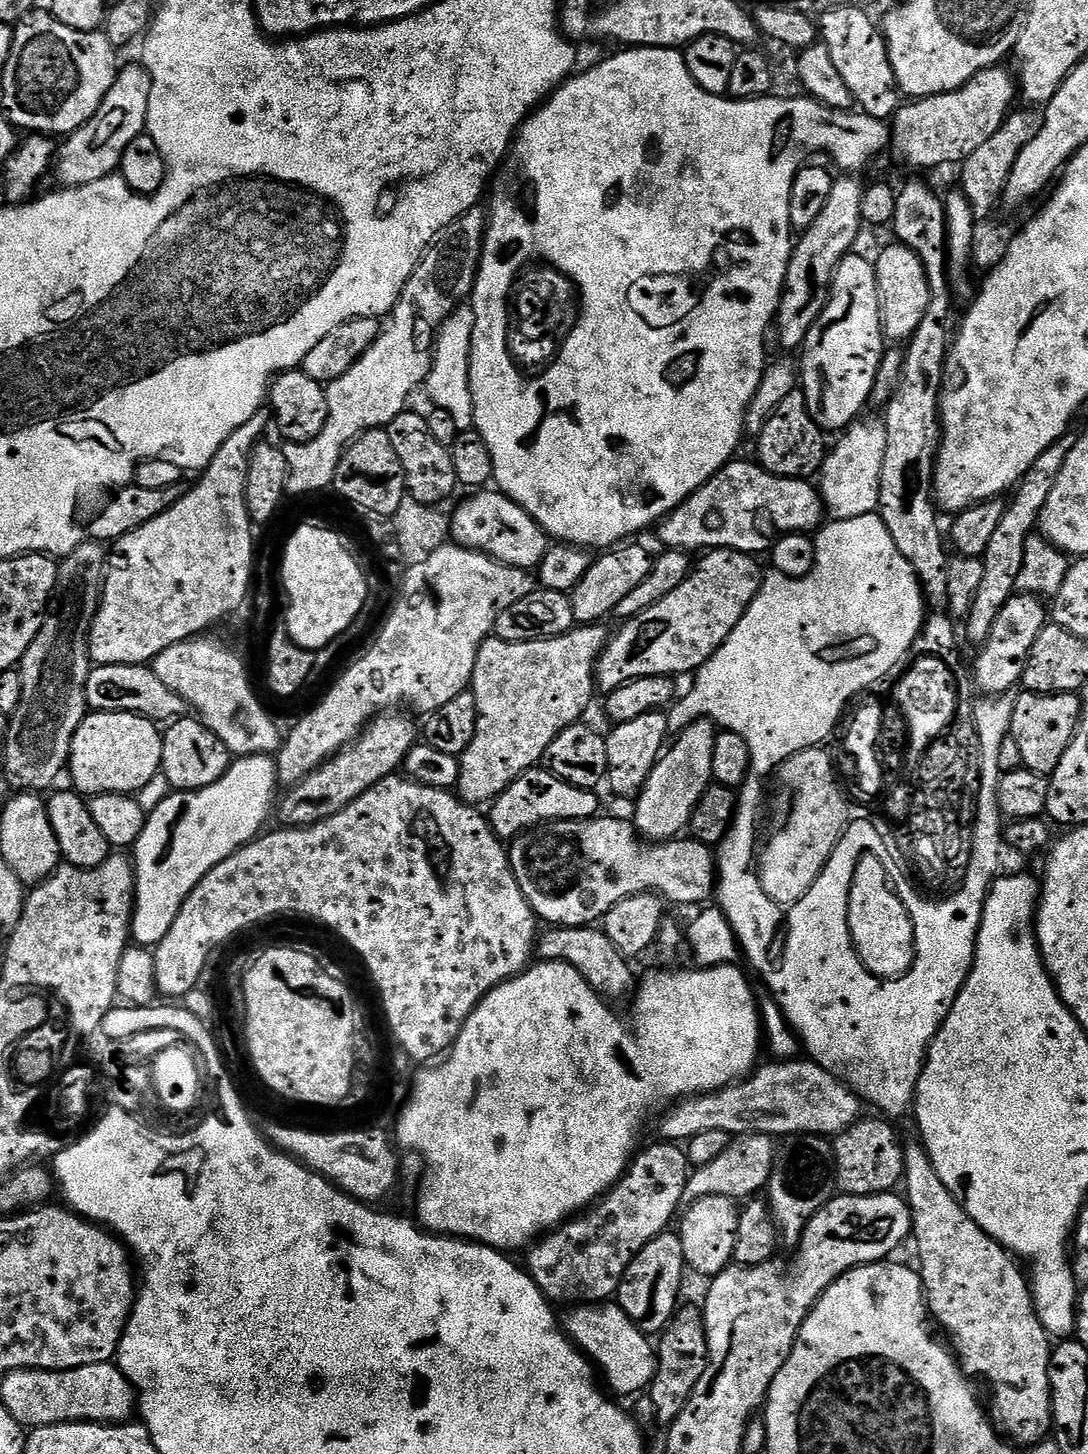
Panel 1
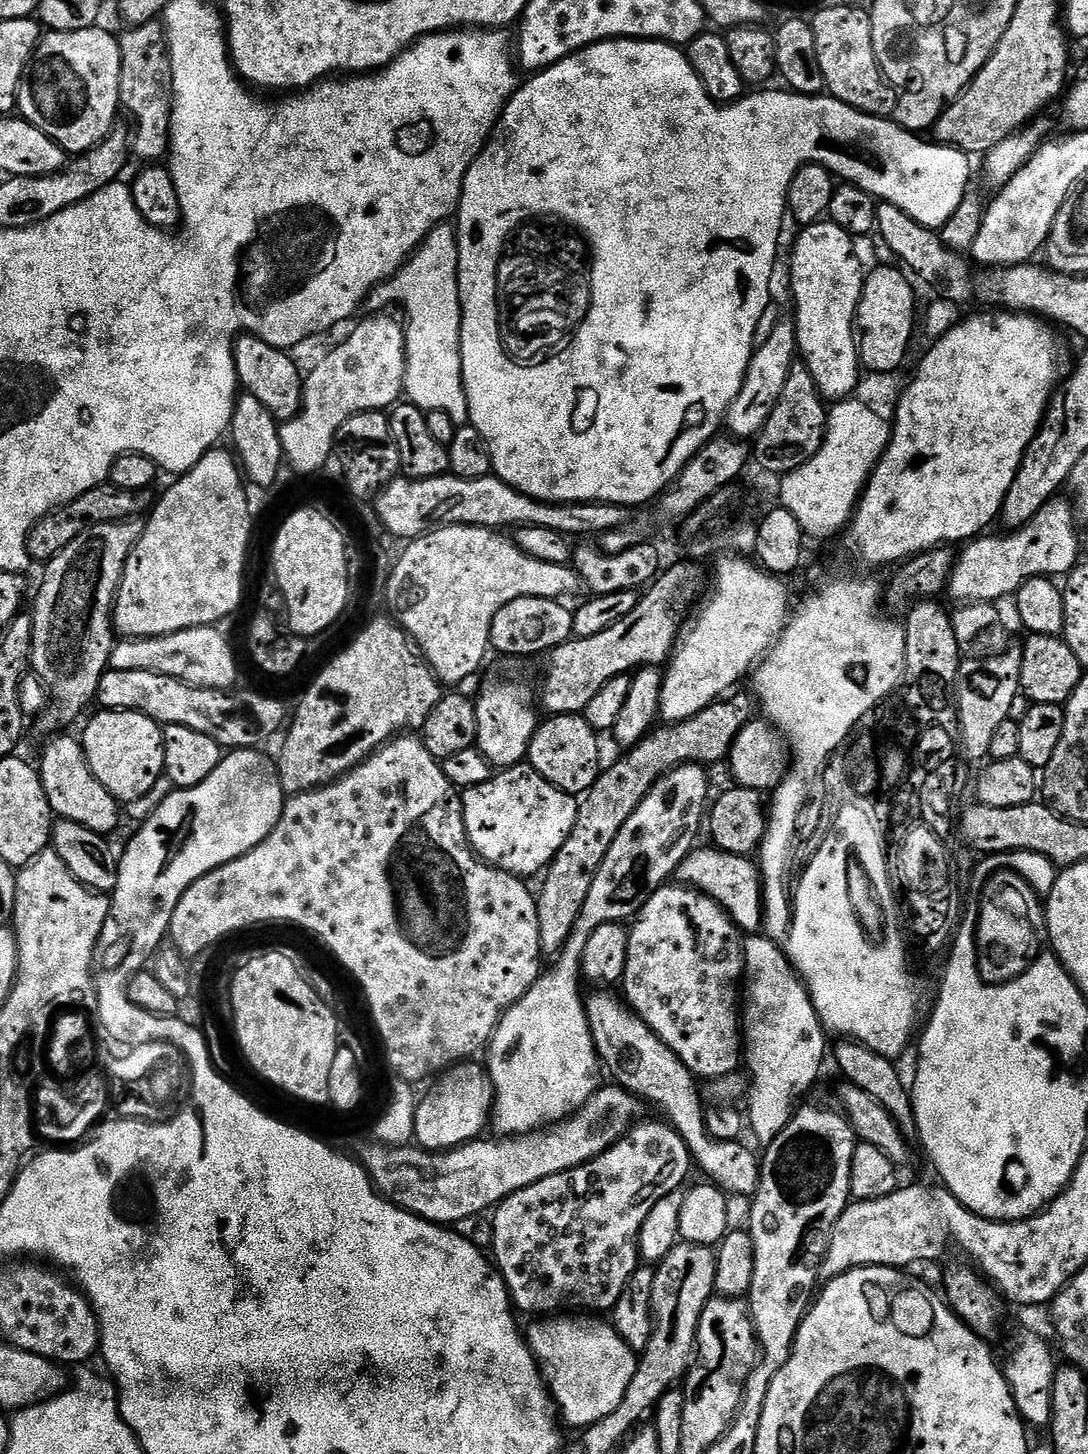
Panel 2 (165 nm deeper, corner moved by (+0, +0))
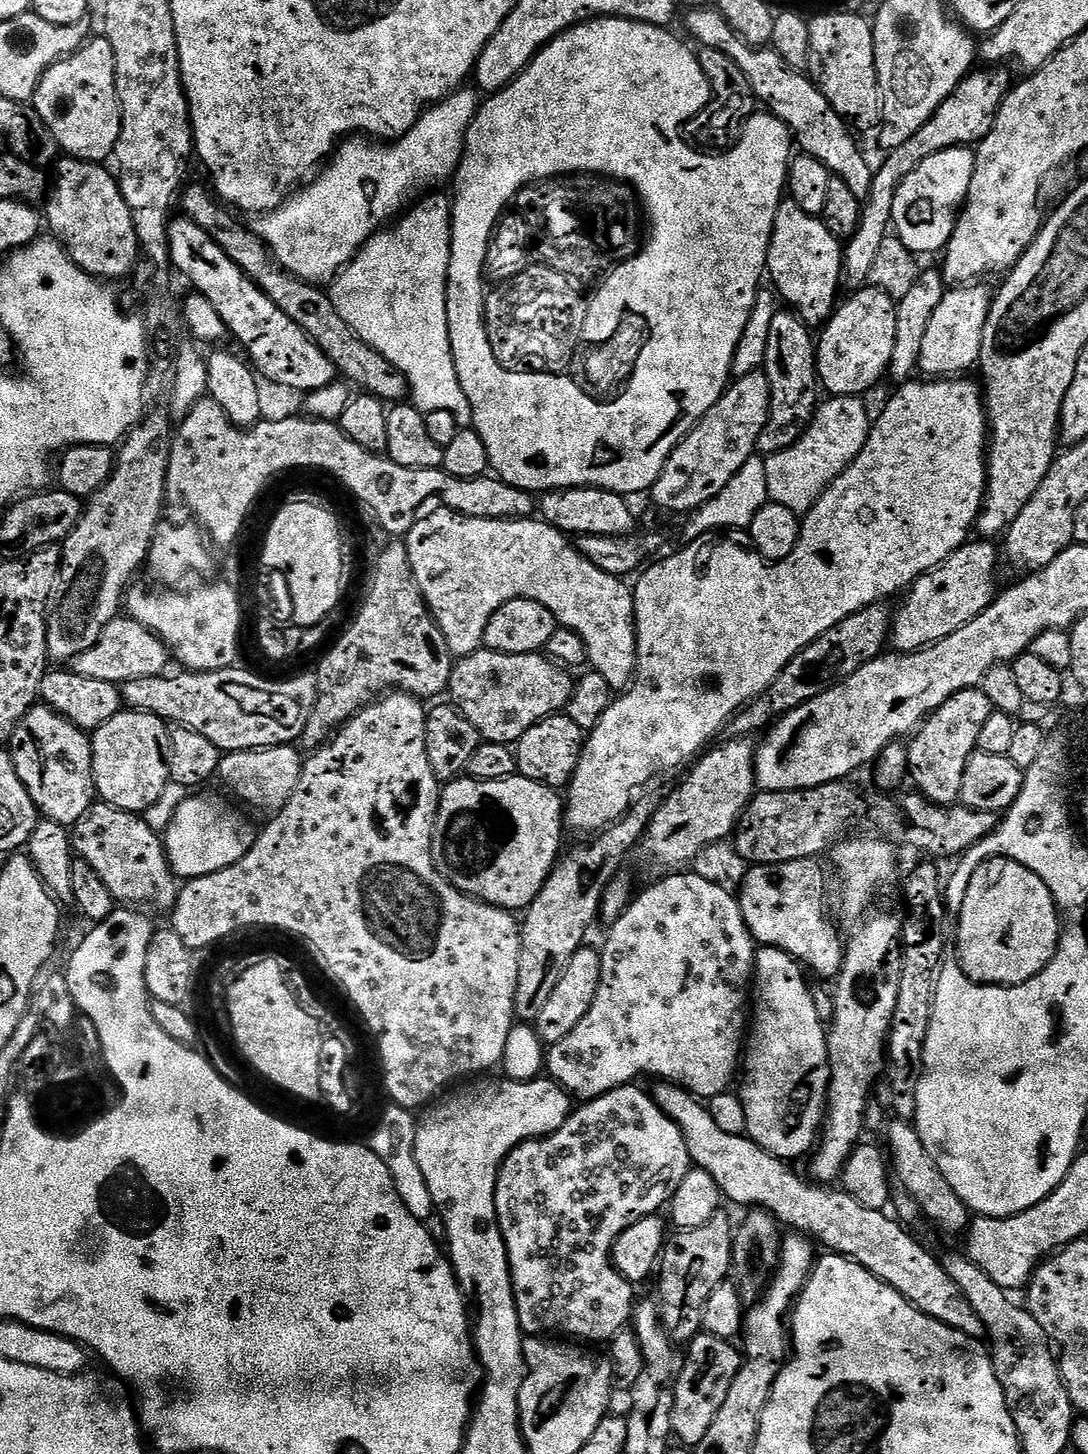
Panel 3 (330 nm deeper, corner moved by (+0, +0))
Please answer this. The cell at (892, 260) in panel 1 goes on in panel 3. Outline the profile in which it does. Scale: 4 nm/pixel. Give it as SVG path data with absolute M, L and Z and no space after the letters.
M865 286L857 288L851 293L852 297L833 312L828 323L823 325L819 333L816 345L816 372L820 376L823 391L829 397L835 396L859 396L863 397L880 379L888 376L890 358L894 358L894 336L898 330L898 318L896 317L897 301L886 294L881 288Z

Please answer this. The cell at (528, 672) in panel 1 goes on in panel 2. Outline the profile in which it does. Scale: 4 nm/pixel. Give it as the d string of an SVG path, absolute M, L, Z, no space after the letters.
M492 680L480 692L480 697L475 697L476 717L478 718L478 734L476 735L475 747L488 759L493 769L503 770L513 768L521 763L528 755L528 747L538 727L536 720L536 708L538 712L538 700L532 697L532 692L524 684L516 680Z

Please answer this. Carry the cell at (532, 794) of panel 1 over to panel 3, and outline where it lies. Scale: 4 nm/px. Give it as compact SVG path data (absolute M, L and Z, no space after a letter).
M519 774L505 780L495 780L494 782L471 778L450 780L443 785L440 793L440 809L436 815L436 829L432 835L432 857L438 871L448 879L452 887L464 893L464 895L473 896L475 900L483 900L484 903L492 904L495 908L507 908L509 910L520 908L519 910L526 910L534 902L534 898L538 898L542 886L548 881L548 876L552 873L557 860L562 855L560 839L563 838L564 832L566 833L566 804L557 789L547 788L545 784L539 784Z

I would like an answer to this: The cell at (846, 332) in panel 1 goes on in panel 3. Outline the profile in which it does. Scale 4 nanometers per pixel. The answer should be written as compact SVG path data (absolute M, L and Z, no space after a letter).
M791 198L785 199L776 212L766 272L770 280L772 276L771 287L783 303L784 300L788 303L785 305L791 311L809 326L823 326L841 299L840 284L842 288L844 276L842 241L830 234L821 217L806 214L806 210L799 208Z

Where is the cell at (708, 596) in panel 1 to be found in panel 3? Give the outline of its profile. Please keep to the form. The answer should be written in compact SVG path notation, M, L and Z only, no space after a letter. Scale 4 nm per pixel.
M481 650L455 661L447 695L478 730L481 741L512 746L530 726L567 709L574 687L573 677L567 675L571 676L555 660L539 652L502 654Z

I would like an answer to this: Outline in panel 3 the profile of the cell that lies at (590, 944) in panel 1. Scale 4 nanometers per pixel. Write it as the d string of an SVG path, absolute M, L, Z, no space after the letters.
M660 1082L655 1086L657 1087L656 1092L654 1091L656 1105L674 1121L678 1130L682 1130L682 1138L686 1142L689 1161L695 1167L706 1170L706 1174L710 1174L710 1178L714 1178L714 1182L718 1182L718 1190L725 1201L733 1200L736 1204L752 1204L748 1206L756 1210L771 1212L781 1225L787 1226L789 1224L792 1227L789 1229L795 1230L813 1241L819 1242L821 1240L828 1247L825 1249L831 1250L835 1255L847 1256L849 1260L861 1264L867 1272L874 1274L894 1290L898 1290L898 1294L905 1296L913 1306L920 1312L925 1312L930 1318L934 1318L967 1336L973 1338L984 1336L982 1318L978 1318L978 1314L974 1314L974 1306L970 1306L968 1299L960 1293L954 1278L950 1278L950 1274L946 1274L939 1259L935 1255L932 1257L908 1233L911 1231L899 1219L893 1218L887 1211L879 1212L878 1210L870 1210L870 1206L862 1206L862 1202L850 1198L850 1194L846 1194L843 1190L815 1183L808 1178L803 1180L798 1173L791 1172L788 1169L791 1167L779 1156L772 1156L762 1146L749 1140L747 1135L725 1134L715 1124L714 1118L710 1118L707 1107L687 1088L667 1082Z

